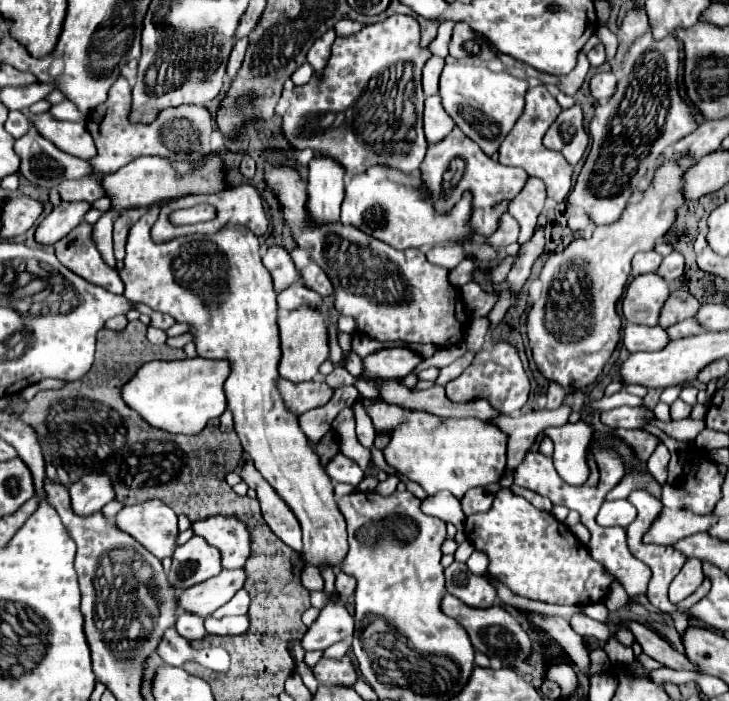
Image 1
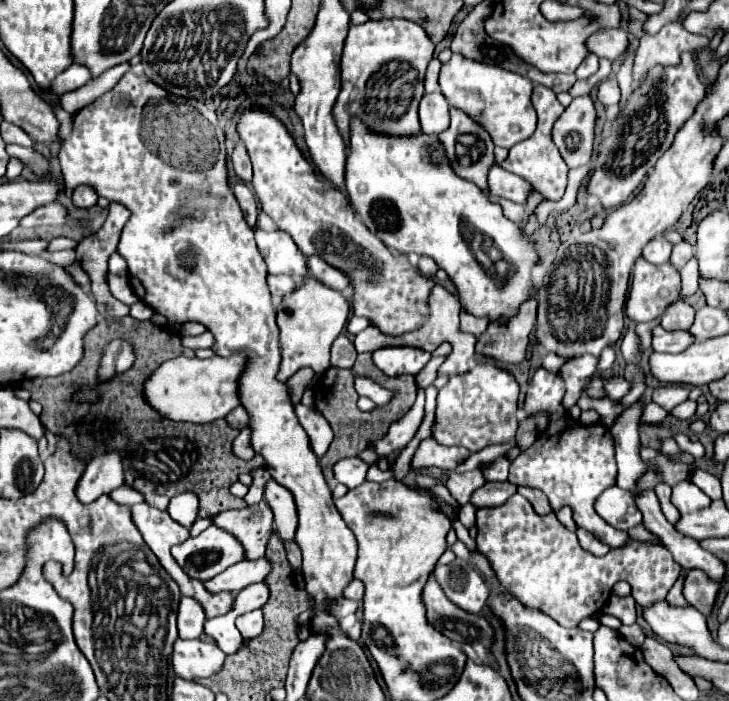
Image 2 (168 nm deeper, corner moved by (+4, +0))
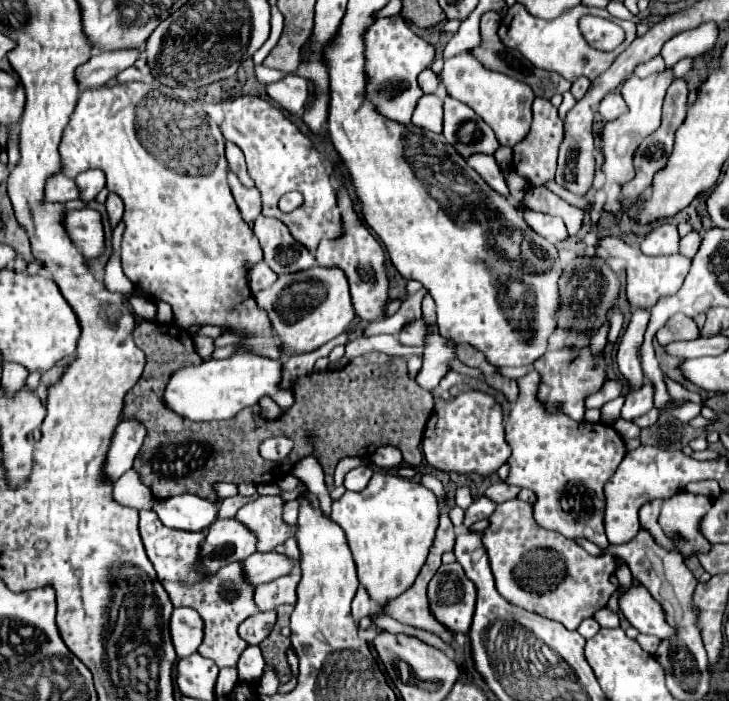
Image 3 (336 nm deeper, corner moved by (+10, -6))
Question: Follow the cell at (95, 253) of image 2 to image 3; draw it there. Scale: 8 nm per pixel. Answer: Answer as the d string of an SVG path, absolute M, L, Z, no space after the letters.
M111 193L105 201L105 209L109 215L109 225L111 225L111 229L115 229L123 217L123 201L115 193Z

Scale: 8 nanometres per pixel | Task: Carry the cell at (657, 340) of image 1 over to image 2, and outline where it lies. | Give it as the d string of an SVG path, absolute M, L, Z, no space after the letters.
M663 327L653 329L653 349L659 353L681 353L691 343L695 343L695 337L691 337L689 331L665 331Z

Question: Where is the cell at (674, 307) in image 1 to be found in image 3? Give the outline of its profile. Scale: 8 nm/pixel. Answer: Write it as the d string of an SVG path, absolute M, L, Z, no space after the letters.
M673 315L665 327L661 327L657 331L657 341L661 345L667 345L669 341L685 341L685 339L693 339L699 335L699 329L695 325L693 319L689 319L687 315Z

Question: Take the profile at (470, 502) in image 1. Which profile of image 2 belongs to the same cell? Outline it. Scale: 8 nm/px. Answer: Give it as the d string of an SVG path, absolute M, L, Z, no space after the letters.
M509 481L485 483L471 495L471 503L477 507L497 507L497 505L503 505L513 493L517 493L517 485Z

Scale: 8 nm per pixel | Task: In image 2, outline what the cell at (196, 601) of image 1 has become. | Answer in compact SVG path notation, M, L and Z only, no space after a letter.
M267 557L255 559L255 561L243 559L235 565L231 565L227 571L219 573L217 577L205 581L205 587L209 591L231 591L231 593L235 593L235 591L241 591L243 587L247 587L251 583L263 581L271 569L273 569L273 565L271 565L271 561L267 561Z

